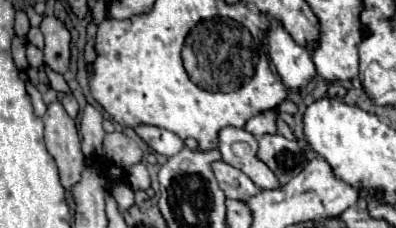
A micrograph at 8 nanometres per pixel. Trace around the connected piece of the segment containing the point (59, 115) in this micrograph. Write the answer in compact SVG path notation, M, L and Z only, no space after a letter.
M60 101L48 105L46 115L42 117L46 125L44 139L50 155L56 159L64 189L72 191L72 187L82 177L82 173L74 173L74 155L80 155L80 139L74 127L74 119L64 109L58 109L58 103Z

